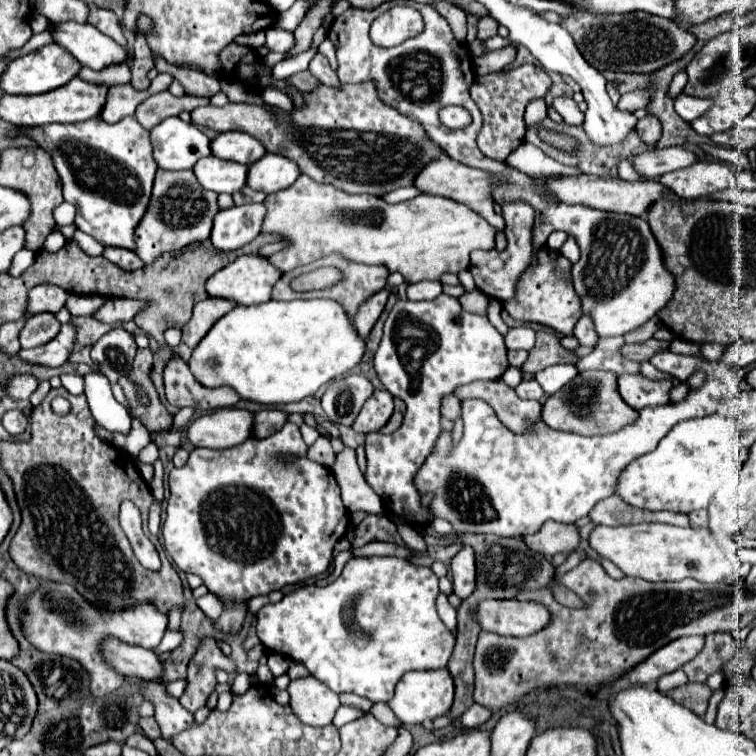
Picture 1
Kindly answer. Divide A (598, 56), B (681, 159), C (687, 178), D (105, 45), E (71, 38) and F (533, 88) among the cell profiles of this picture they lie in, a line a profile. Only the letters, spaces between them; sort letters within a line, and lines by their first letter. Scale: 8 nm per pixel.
A
B
C
D E
F

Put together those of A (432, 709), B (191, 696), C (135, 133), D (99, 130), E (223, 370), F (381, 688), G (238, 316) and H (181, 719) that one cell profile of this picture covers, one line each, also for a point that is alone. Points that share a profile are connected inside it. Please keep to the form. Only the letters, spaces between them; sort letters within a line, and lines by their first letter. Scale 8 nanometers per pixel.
A
B
C D
E G
F
H

